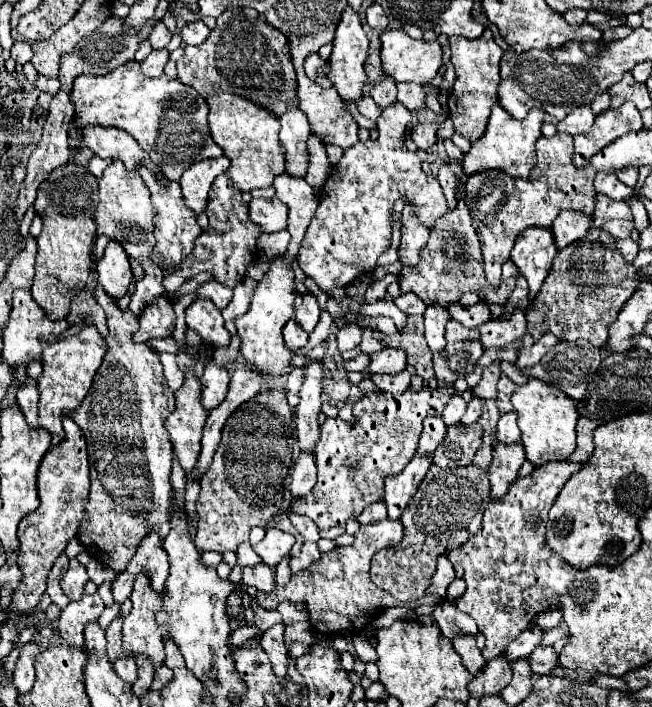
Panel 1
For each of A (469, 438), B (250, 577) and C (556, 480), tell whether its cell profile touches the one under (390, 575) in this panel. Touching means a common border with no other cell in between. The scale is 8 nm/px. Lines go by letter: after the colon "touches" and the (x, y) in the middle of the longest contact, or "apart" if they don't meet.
A: touches (451, 467)
B: apart
C: touches (475, 533)

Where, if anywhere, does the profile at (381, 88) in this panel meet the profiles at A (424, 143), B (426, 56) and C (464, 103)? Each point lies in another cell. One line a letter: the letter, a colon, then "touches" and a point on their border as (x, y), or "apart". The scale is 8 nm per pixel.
A: apart
B: touches (392, 77)
C: apart

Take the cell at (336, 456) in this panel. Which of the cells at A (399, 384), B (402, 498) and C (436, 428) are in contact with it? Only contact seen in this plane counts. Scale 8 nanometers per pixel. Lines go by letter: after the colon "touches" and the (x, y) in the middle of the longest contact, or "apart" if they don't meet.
A: touches (392, 394)
B: touches (395, 474)
C: touches (422, 430)

